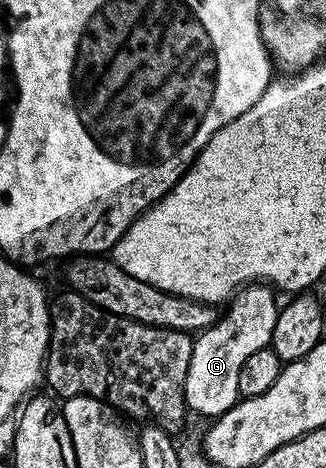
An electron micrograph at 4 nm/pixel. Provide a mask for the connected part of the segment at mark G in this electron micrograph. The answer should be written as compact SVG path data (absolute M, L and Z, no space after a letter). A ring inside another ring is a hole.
M266 283L239 289L225 306L226 313L224 309L224 315L219 316L217 323L194 337L192 363L188 363L188 379L184 379L184 399L191 414L217 419L238 404L240 367L244 367L244 359L248 359L248 355L269 346L272 331L276 328L280 301L274 298L273 292L275 290Z

